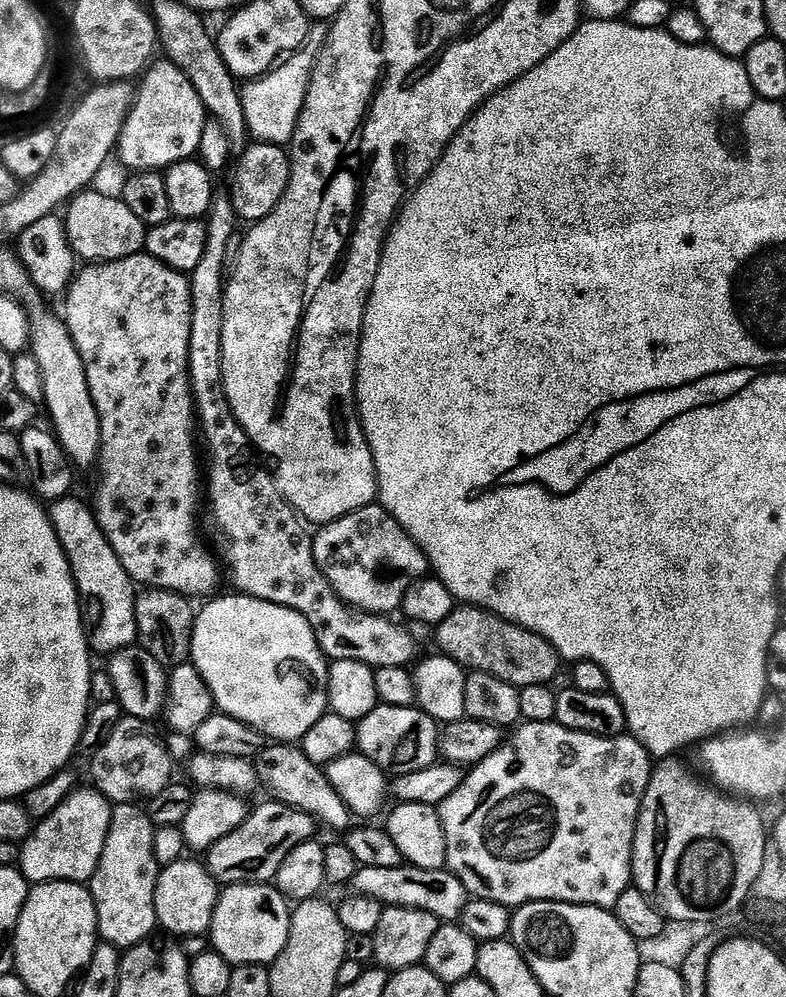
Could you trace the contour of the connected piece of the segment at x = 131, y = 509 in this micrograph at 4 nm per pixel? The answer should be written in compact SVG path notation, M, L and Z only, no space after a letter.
M141 254L139 256L128 256L124 260L109 260L107 262L92 262L87 266L81 267L77 271L74 279L80 283L80 344L78 345L78 354L84 363L86 370L86 382L90 386L90 394L94 406L98 410L98 418L100 419L100 452L98 455L98 468L100 473L96 476L96 500L94 499L94 511L96 513L96 521L100 523L100 529L106 534L106 538L110 542L110 546L114 546L114 554L118 554L118 558L122 562L122 566L126 566L126 570L130 574L130 578L145 589L164 588L167 592L176 592L179 596L187 596L189 598L197 598L196 596L211 597L212 591L216 588L216 583L220 580L220 572L216 569L216 560L208 553L208 548L202 541L196 537L196 507L200 504L200 492L202 496L202 472L200 476L200 464L196 461L196 430L198 431L198 415L196 402L193 399L192 379L189 376L189 356L191 354L191 330L192 330L192 286L189 277L182 272L176 272L173 268L169 268L167 264L163 264L161 260L156 260L153 256Z

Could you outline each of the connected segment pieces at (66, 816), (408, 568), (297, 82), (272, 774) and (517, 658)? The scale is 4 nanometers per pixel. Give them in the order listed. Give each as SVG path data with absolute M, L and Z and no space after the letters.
M77 787L66 802L62 802L50 818L39 821L23 841L18 867L29 885L49 884L51 880L88 882L96 873L102 846L106 846L106 834L112 825L114 805L95 787L87 787Z
M373 502L359 508L356 512L335 520L333 524L323 525L317 532L320 533L315 533L312 541L316 564L323 570L332 589L353 608L377 614L392 614L395 608L397 611L403 605L406 590L410 590L416 580L423 580L429 575L428 559L424 551L379 503Z
M305 46L299 52L289 55L267 76L261 76L243 85L240 97L244 107L244 117L248 123L249 133L257 141L281 146L291 145L292 135L298 126L300 111L308 93L312 68L317 59L317 49L315 47L312 49L312 46Z
M284 742L270 744L261 749L254 763L257 781L262 788L266 788L273 801L310 813L341 832L351 827L351 812L342 802L341 796L330 786L327 773L319 765L310 762L303 749Z
M471 606L457 607L446 618L446 622L435 625L436 644L441 653L449 656L451 660L472 672L485 672L494 678L502 678L502 682L510 682L510 686L523 689L530 686L551 685L552 679L560 672L562 658L554 650L546 638L534 634L525 628L519 628L517 624L510 624L507 620L500 619L492 612L487 612L485 608L474 608Z

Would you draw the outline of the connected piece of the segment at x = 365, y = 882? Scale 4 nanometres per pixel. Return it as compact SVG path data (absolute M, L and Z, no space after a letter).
M411 866L360 868L356 873L354 886L359 893L372 896L380 904L394 908L417 908L434 914L441 922L459 921L470 899L466 886L462 886L462 882L453 872L444 868L438 870L422 870Z

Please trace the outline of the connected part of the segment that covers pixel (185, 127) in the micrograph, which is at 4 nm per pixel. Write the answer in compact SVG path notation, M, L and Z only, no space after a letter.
M171 62L163 63L153 63L147 71L148 78L140 90L140 97L135 97L132 110L128 113L128 121L124 123L124 128L120 132L118 156L120 152L120 160L128 170L167 170L173 164L193 159L200 151L206 123L202 98L198 96L198 90L194 90L190 78L186 78L181 68L177 68Z

